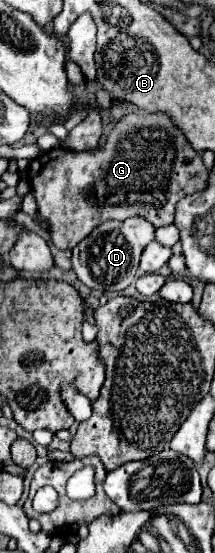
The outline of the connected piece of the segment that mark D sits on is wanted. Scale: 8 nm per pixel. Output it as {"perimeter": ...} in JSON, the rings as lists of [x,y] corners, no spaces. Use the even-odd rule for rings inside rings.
{"perimeter":[[[144,218],[102,222],[96,230],[90,232],[88,238],[84,238],[72,250],[72,268],[76,276],[92,290],[120,292],[136,282],[140,256],[152,240],[154,240],[154,226],[148,224]]]}

